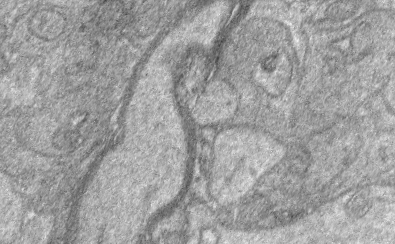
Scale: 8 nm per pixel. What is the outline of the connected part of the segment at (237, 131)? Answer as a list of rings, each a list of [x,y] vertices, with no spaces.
[[[225,126],[218,130],[212,150],[209,193],[215,207],[226,207],[237,203],[252,191],[266,173],[288,156],[289,147],[254,126]]]

